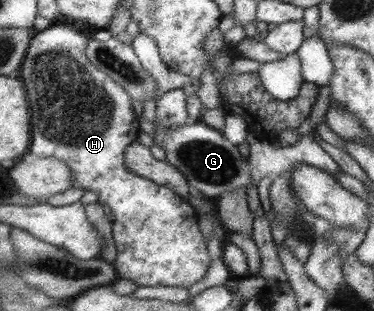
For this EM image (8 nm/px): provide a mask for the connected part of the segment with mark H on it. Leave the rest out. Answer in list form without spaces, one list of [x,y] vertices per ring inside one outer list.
[[[77,23],[73,26],[64,24],[51,24],[48,28],[37,32],[34,35],[30,49],[27,51],[25,62],[22,64],[19,76],[24,79],[26,83],[26,89],[28,89],[28,95],[30,95],[30,105],[32,105],[32,115],[34,115],[34,147],[32,147],[32,153],[38,157],[50,157],[56,158],[64,163],[68,164],[68,167],[73,171],[73,187],[80,187],[83,191],[94,191],[97,197],[97,203],[101,206],[108,207],[108,211],[114,216],[114,227],[111,230],[111,236],[116,248],[116,257],[113,263],[113,268],[117,272],[119,278],[130,279],[134,281],[138,286],[158,286],[158,285],[170,285],[189,288],[194,285],[196,281],[204,278],[207,271],[210,259],[208,259],[208,253],[206,253],[206,243],[202,239],[201,231],[198,231],[196,227],[196,213],[194,208],[189,203],[184,203],[178,195],[174,195],[170,189],[161,185],[156,185],[150,179],[140,177],[133,174],[124,165],[124,150],[127,145],[130,145],[134,139],[136,139],[136,133],[138,133],[138,123],[136,123],[136,117],[132,109],[132,100],[130,99],[128,92],[121,86],[113,81],[110,76],[107,76],[104,72],[101,72],[91,64],[86,55],[84,55],[84,49],[88,43],[88,38],[77,30]]]

